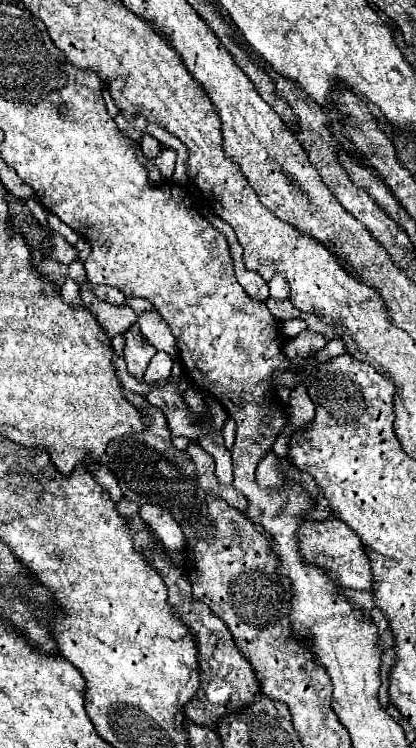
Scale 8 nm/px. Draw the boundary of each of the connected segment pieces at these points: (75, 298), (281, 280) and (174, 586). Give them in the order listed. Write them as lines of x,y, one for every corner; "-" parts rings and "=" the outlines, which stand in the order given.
64,280
64,286
62,286
60,294
66,298
68,304
74,304
74,306
80,304
80,294
78,292
80,292
80,288
78,288
78,284
74,284
74,280
=
274,274
272,280
270,280
270,296
276,298
276,300
284,300
290,296
290,284
286,280
284,274
=
136,514
134,518
128,520
128,526
130,526
130,532
134,536
134,546
148,554
148,558
152,560
152,566
160,572
160,576
166,582
170,604
174,608
178,608
176,612
178,612
180,620
184,620
184,624
194,628
194,634
196,634
196,640
198,640
200,690
198,690
198,696
194,696
194,700
184,706
184,714
188,716
190,722
194,722
198,726
212,728
216,732
218,720
222,716
228,716
228,714
232,714
236,710
244,710
246,704
254,702
254,698
260,692
260,680
256,678
256,672
252,670
250,662
236,650
236,644
234,644
232,634
226,628
226,624
218,616
212,616
212,612
210,612
210,608
206,604
196,602
192,598
192,592
190,592
192,586
190,586
186,570
184,568
176,568
168,560
168,556
150,540
150,534
146,530
144,520

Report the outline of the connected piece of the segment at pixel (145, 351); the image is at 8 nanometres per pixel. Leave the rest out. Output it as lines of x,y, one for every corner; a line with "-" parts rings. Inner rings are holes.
132,324
132,326
124,332
124,338
126,338
124,360
126,360
128,372
130,372
138,382
144,382
144,372
146,372
146,368
148,368
148,362
150,362
150,358
152,358
158,350
144,340
144,336
142,336
138,324

